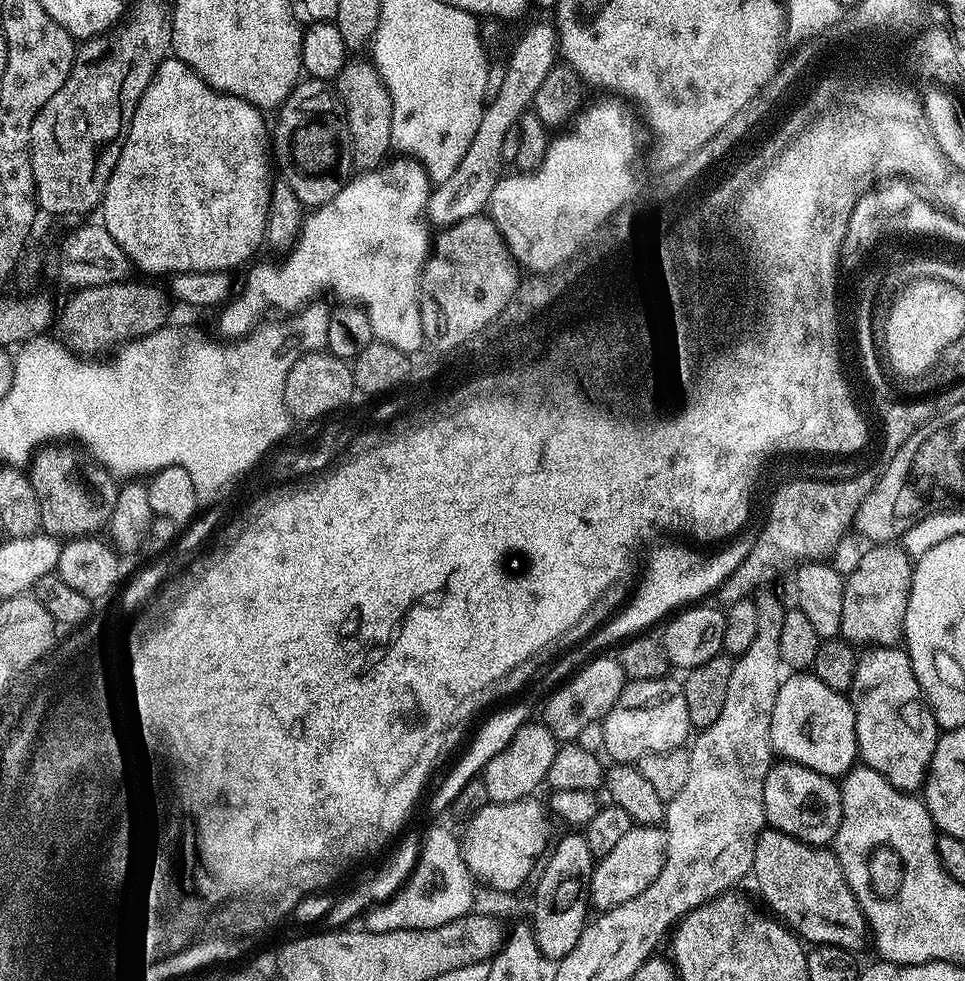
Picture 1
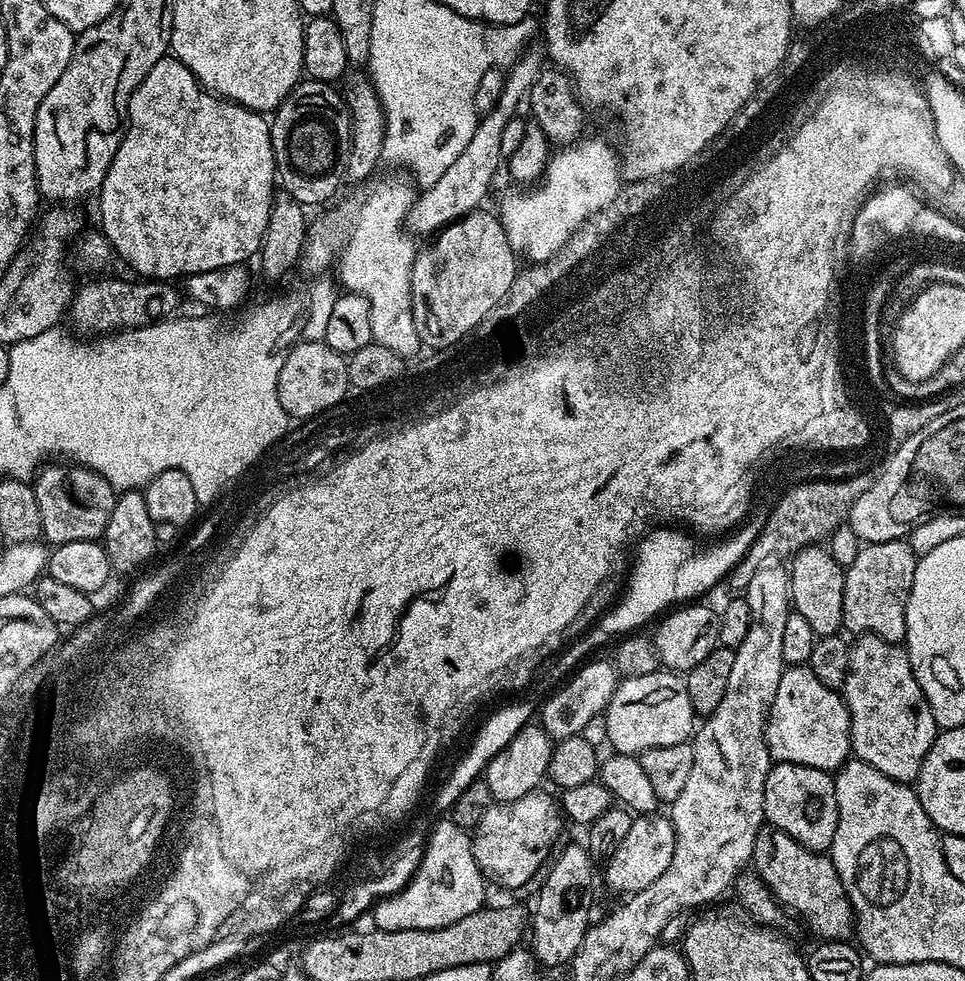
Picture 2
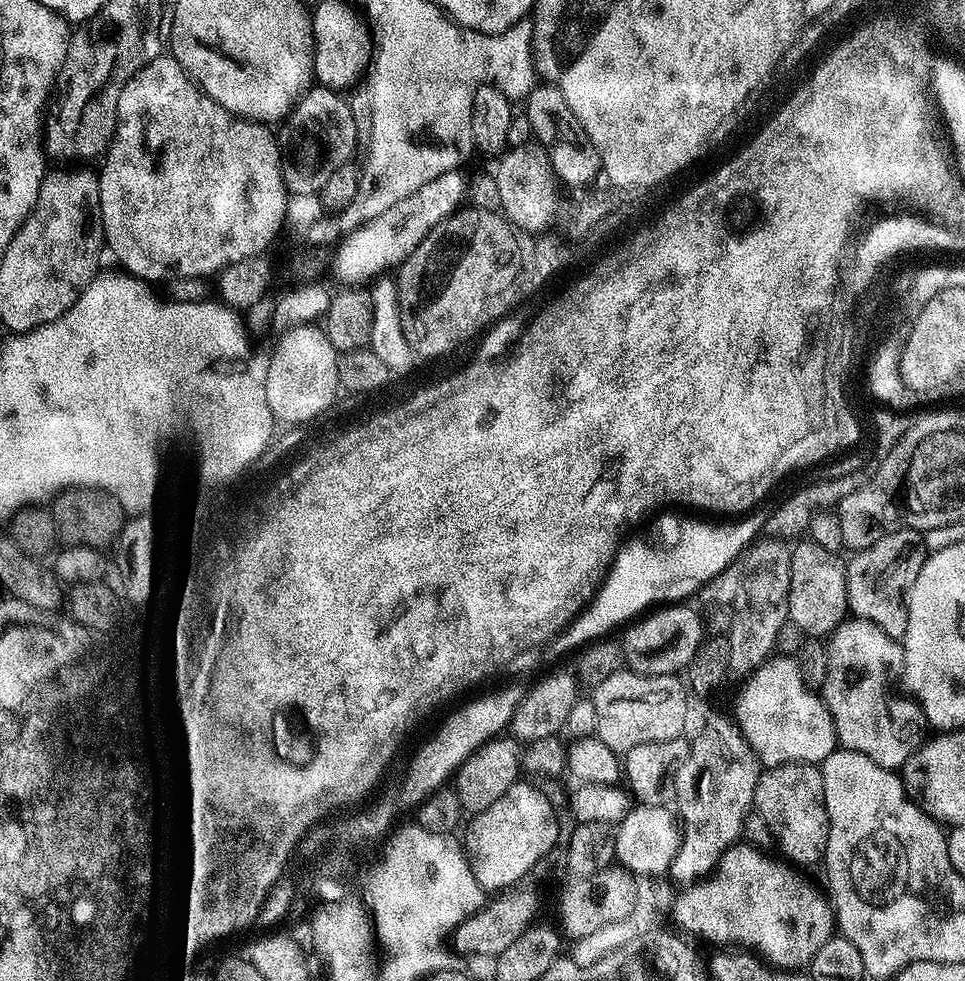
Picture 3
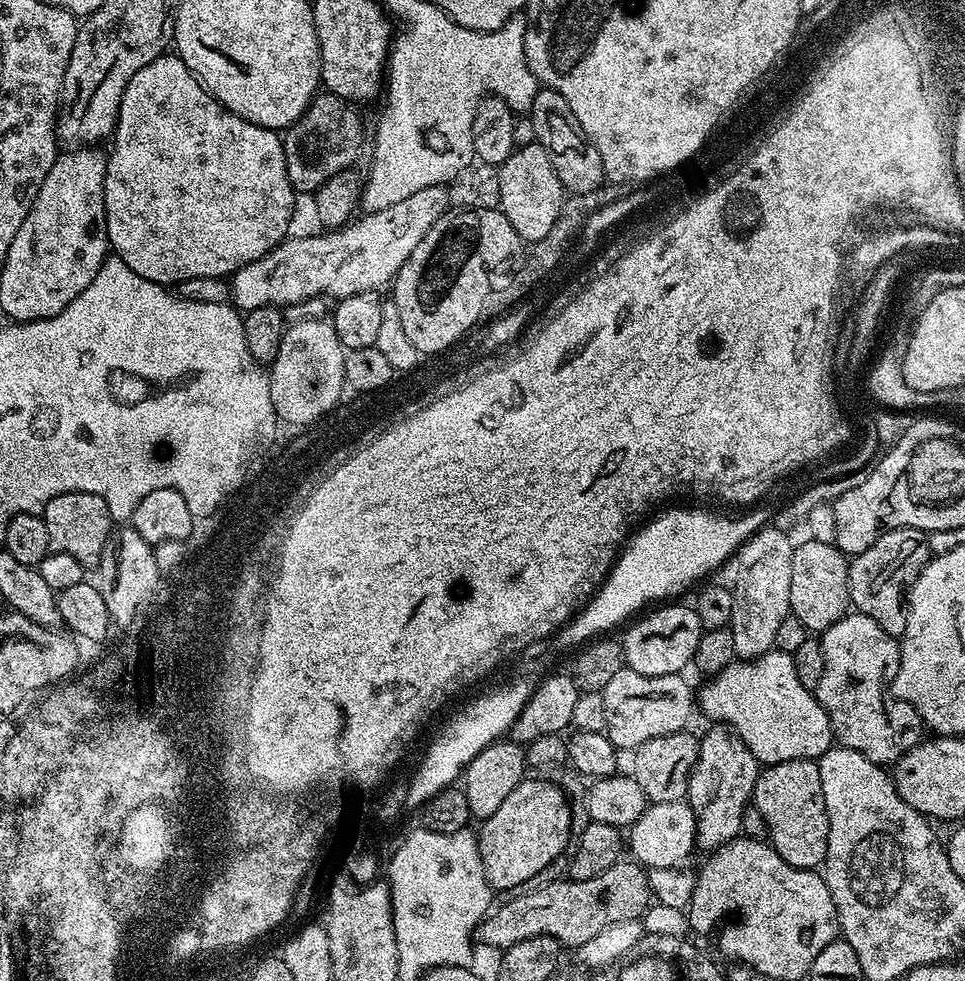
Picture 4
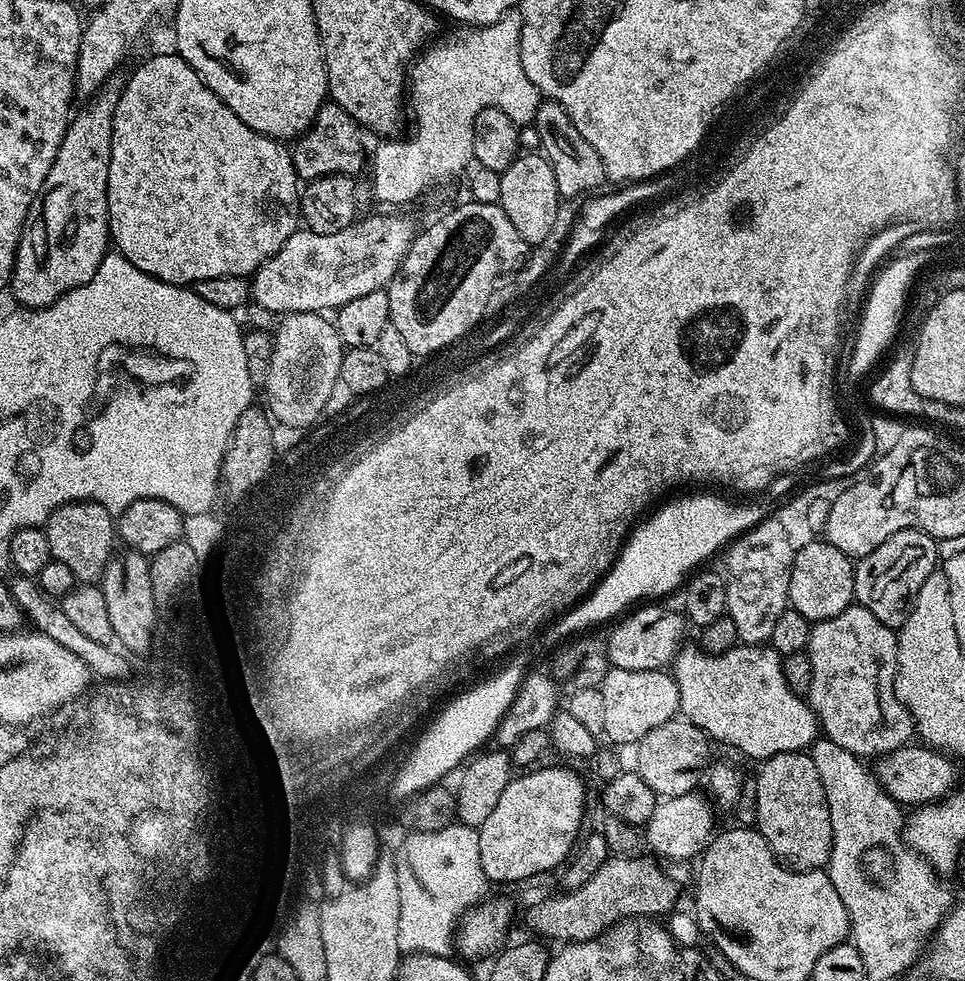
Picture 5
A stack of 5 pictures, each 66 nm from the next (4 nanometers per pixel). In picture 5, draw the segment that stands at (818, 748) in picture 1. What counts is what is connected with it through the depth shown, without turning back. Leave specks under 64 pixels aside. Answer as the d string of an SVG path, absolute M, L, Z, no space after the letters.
M740 644L714 656L699 646L688 647L681 647L674 661L674 675L680 695L679 715L683 719L694 722L694 726L701 728L717 745L729 744L755 762L766 761L774 754L811 749L818 738L816 714L807 699L786 682L784 662L775 648L764 644Z

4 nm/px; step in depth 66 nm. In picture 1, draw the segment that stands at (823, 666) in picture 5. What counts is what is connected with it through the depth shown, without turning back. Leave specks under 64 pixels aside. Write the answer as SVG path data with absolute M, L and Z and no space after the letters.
M869 647L868 652L856 661L856 674L850 689L852 709L856 711L856 747L858 756L867 767L874 769L890 786L899 792L916 794L923 789L928 778L928 767L934 758L936 743L941 729L936 723L932 707L924 698L918 678L912 669L912 663L903 647Z

